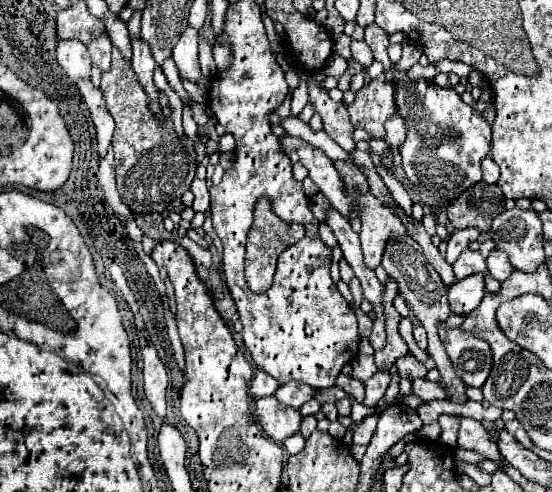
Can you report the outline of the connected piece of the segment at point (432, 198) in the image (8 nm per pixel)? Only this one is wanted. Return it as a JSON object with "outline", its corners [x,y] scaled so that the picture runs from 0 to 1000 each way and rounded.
{"outline":[[[712,146],[716,203],[723,232],[741,248],[737,280],[723,309],[737,358],[737,390],[748,411],[770,423],[810,419],[871,366],[871,325],[886,313],[889,256],[871,228],[846,215],[817,179],[795,179],[788,167],[745,163],[737,146]]]}

